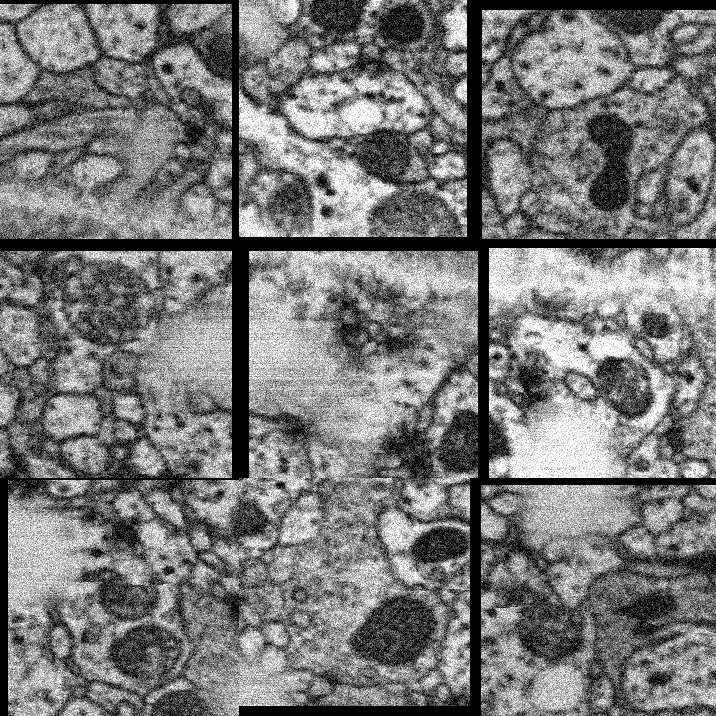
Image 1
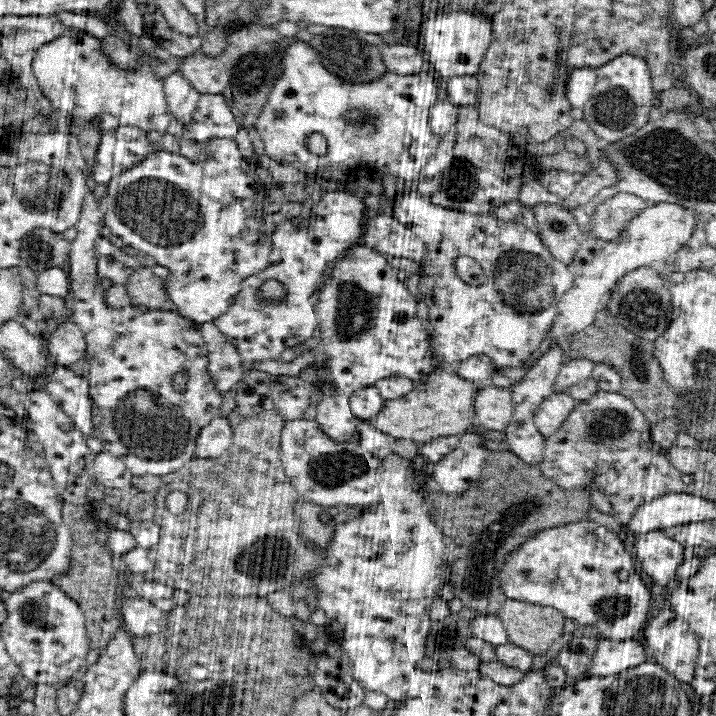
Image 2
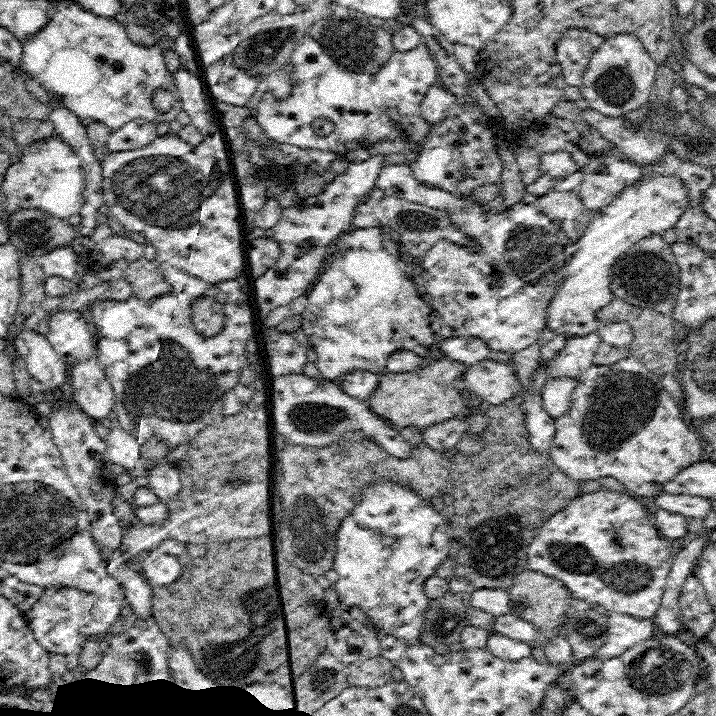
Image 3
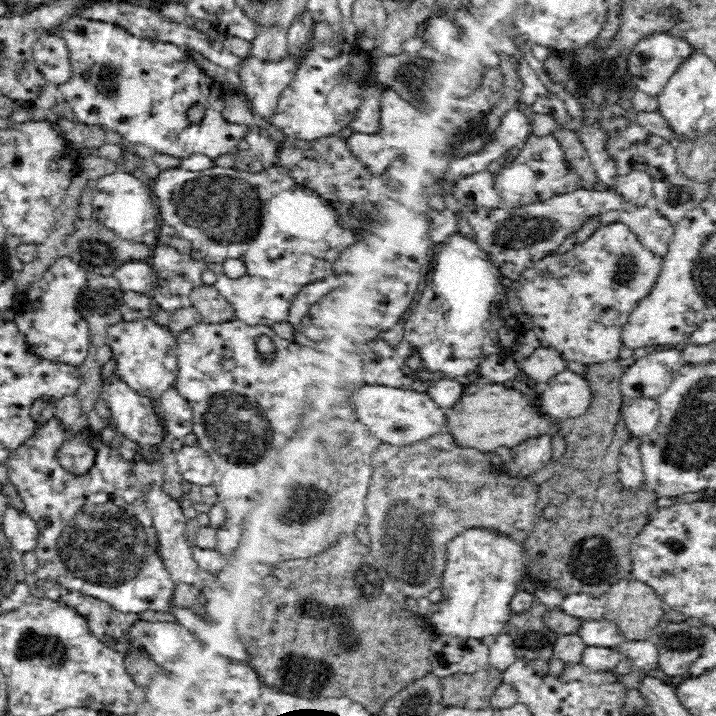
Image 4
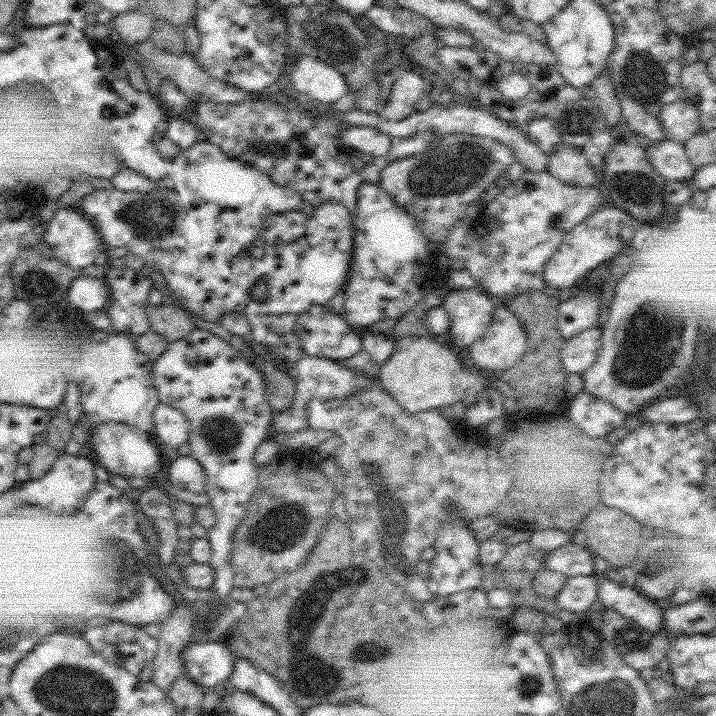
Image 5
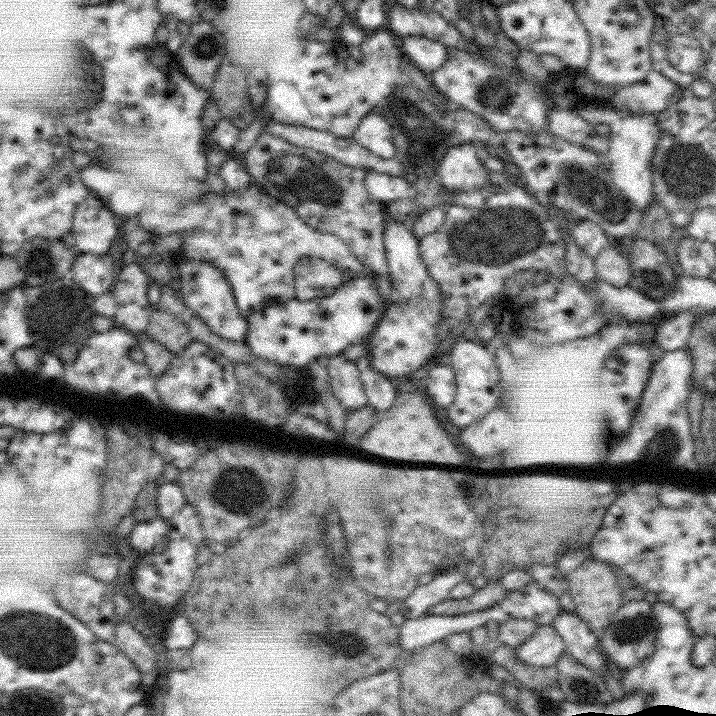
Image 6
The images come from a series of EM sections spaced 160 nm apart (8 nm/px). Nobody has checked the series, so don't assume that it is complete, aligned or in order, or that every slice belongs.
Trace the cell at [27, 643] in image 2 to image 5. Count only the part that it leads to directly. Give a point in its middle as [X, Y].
[221, 659]

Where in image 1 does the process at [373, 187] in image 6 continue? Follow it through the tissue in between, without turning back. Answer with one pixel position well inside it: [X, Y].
[635, 394]

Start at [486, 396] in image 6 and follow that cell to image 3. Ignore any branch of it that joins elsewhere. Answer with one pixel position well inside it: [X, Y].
[471, 351]

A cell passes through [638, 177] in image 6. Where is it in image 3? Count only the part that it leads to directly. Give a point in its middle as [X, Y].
[621, 75]

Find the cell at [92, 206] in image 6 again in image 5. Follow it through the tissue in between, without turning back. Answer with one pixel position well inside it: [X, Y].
[75, 244]

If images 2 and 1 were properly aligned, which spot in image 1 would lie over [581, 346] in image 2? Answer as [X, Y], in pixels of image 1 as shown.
[687, 445]

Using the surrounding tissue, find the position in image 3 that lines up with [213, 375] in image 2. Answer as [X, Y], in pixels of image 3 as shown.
[242, 331]

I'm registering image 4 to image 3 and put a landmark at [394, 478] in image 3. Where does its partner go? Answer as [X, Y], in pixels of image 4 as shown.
[492, 493]

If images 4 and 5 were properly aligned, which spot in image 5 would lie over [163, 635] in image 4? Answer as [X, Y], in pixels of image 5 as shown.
[185, 652]

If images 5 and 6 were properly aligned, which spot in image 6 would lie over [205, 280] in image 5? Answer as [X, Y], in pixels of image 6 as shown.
[219, 282]

